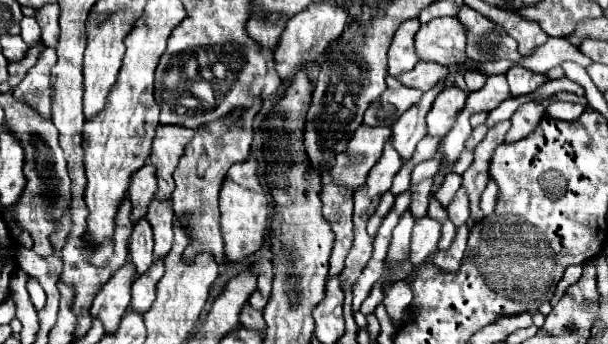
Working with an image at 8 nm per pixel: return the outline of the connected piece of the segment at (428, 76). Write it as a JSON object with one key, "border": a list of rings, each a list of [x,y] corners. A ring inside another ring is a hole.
{"border":[[[417,62],[415,68],[411,72],[405,72],[399,76],[399,80],[405,86],[411,88],[419,88],[423,92],[431,90],[433,86],[437,86],[437,82],[441,82],[443,78],[447,78],[449,68],[447,66],[439,66],[437,62]]]}

